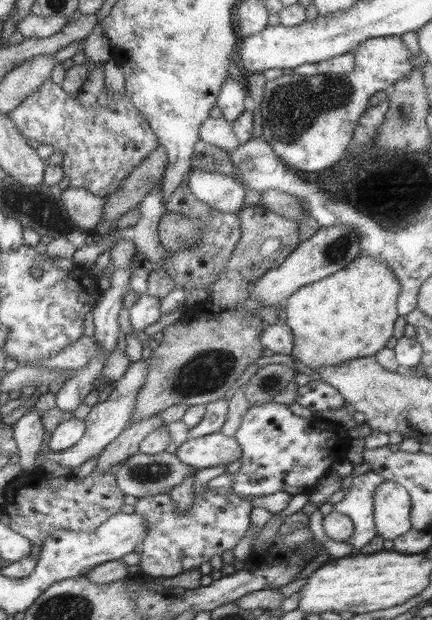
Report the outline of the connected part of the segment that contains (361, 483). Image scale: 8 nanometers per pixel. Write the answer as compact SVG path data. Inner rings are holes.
M367 469L367 472L351 479L348 494L333 504L333 510L348 516L352 521L353 531L345 542L354 551L358 551L377 534L373 522L373 497L375 488L382 481L384 479L380 475Z

